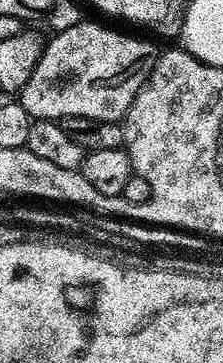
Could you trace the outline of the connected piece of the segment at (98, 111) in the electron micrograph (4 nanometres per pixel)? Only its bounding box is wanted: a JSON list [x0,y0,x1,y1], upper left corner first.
[18,24,158,122]

